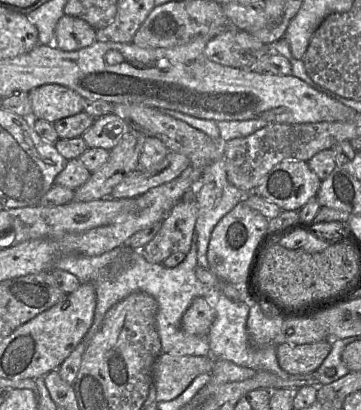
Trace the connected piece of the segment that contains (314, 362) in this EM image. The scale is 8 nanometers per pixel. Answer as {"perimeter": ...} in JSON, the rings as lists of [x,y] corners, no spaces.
{"perimeter":[[[332,339],[315,343],[276,345],[279,366],[290,375],[303,375],[318,370],[332,350]]]}

